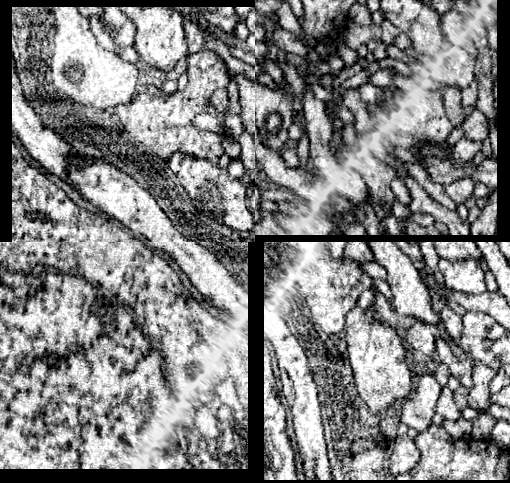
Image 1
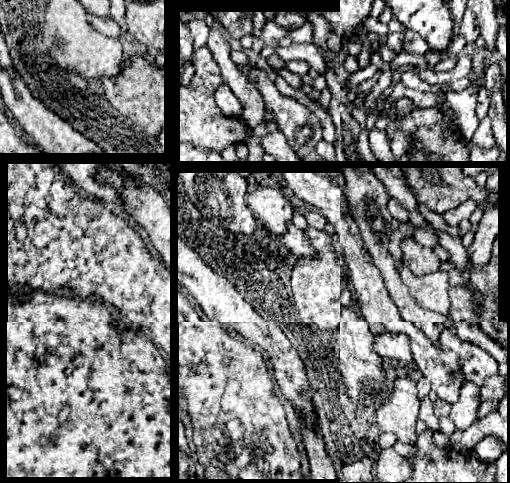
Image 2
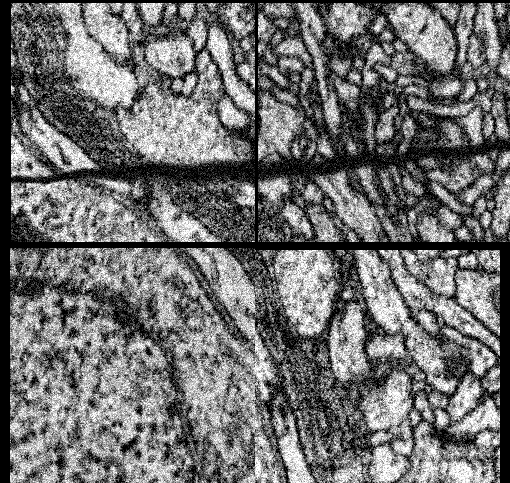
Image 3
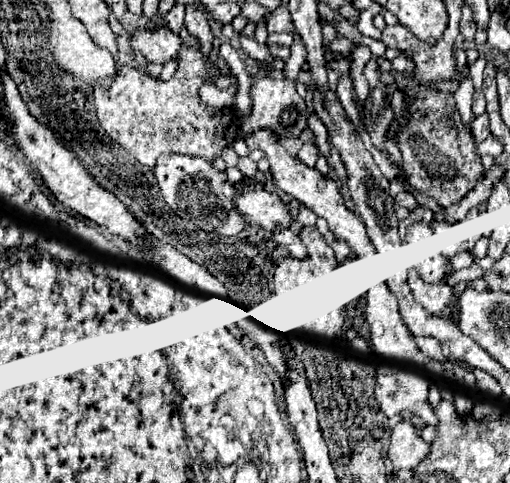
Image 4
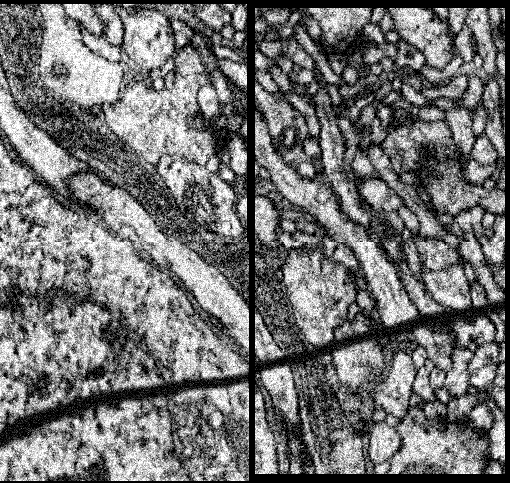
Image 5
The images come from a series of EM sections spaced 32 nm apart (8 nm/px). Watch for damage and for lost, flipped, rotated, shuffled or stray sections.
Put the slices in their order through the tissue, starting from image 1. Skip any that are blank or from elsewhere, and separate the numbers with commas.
1, 5, 2, 3, 4

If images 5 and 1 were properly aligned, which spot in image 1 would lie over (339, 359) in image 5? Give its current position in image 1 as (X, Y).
(362, 375)

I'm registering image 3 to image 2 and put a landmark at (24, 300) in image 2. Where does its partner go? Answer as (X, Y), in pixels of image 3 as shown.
(30, 292)

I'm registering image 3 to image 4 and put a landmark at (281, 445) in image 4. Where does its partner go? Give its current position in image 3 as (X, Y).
(263, 455)

